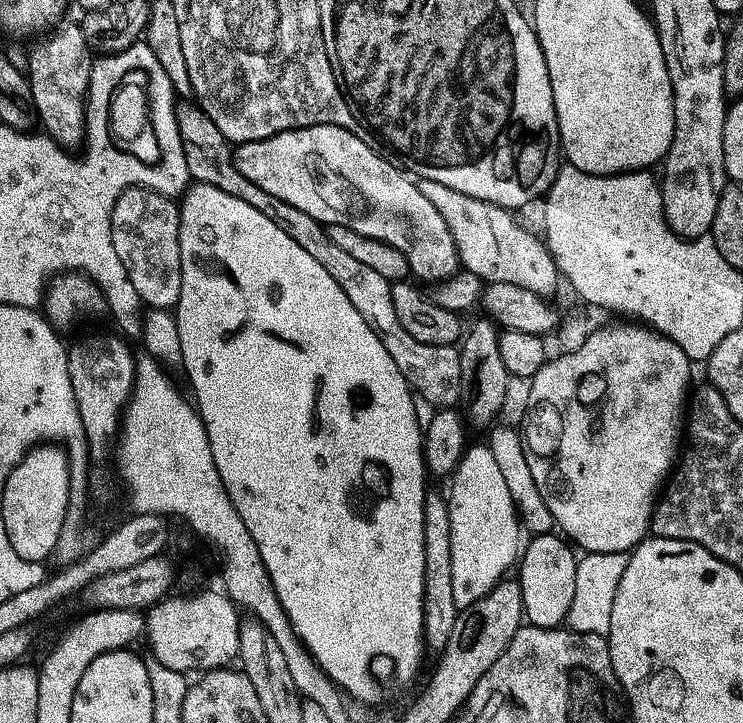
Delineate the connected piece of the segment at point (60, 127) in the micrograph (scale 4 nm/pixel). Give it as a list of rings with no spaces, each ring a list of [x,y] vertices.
[[[79,23],[57,27],[36,49],[26,63],[26,75],[32,82],[32,101],[43,131],[61,148],[76,150],[85,143],[88,118],[88,91],[92,85],[94,55],[88,49],[90,37]]]

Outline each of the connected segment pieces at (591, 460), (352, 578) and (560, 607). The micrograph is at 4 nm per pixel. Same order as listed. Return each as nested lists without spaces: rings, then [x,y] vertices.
[[[620,322],[617,328],[604,328],[601,332],[593,331],[588,341],[577,353],[572,353],[570,366],[582,364],[582,356],[586,356],[590,364],[590,382],[594,388],[602,388],[602,402],[586,402],[586,392],[584,388],[530,388],[530,400],[544,400],[544,404],[550,404],[554,412],[560,418],[560,430],[564,432],[564,456],[558,461],[563,475],[572,479],[572,484],[576,484],[576,504],[556,504],[556,509],[552,511],[555,523],[564,527],[563,535],[567,537],[573,545],[581,544],[585,553],[594,552],[622,552],[631,553],[640,547],[649,535],[652,527],[652,514],[656,510],[658,497],[665,487],[666,481],[673,475],[674,465],[678,460],[678,449],[682,444],[682,429],[686,424],[686,405],[690,400],[690,387],[688,383],[692,380],[693,361],[688,359],[688,355],[681,350],[668,336],[661,336],[659,332],[641,326],[636,322]]]
[[[197,183],[188,189],[180,204],[180,237],[182,238],[182,298],[174,309],[174,317],[178,332],[181,335],[182,354],[184,355],[182,368],[183,371],[188,371],[188,376],[192,379],[192,388],[196,391],[194,404],[199,409],[199,414],[208,428],[214,460],[228,489],[229,498],[232,499],[238,514],[245,520],[245,524],[258,546],[268,576],[272,579],[272,585],[276,588],[278,598],[282,602],[290,622],[296,627],[296,633],[299,634],[305,648],[316,657],[317,662],[320,663],[320,667],[325,672],[340,672],[340,664],[368,664],[368,656],[388,656],[388,660],[392,660],[392,664],[422,664],[424,656],[426,656],[424,591],[427,574],[427,546],[424,541],[424,512],[430,503],[430,495],[428,496],[430,475],[425,464],[426,432],[422,424],[420,428],[420,416],[416,413],[417,397],[414,395],[407,378],[400,373],[400,367],[386,350],[380,335],[368,325],[366,318],[362,318],[362,314],[358,314],[358,310],[354,310],[354,302],[350,302],[350,298],[346,298],[342,286],[338,286],[338,282],[334,282],[334,278],[328,273],[326,266],[322,266],[309,252],[302,250],[302,246],[298,246],[298,242],[294,242],[294,238],[290,238],[288,231],[281,228],[272,217],[254,210],[254,206],[250,206],[250,202],[242,202],[242,198],[234,198],[213,184]]]
[[[540,534],[523,553],[518,585],[522,603],[528,611],[527,623],[533,628],[558,628],[567,621],[578,582],[578,556],[571,552],[567,539],[556,534]]]

